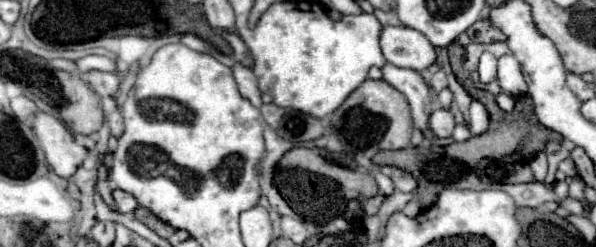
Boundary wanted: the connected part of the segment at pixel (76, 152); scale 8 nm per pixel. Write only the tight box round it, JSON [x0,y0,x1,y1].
[32,112,92,178]

